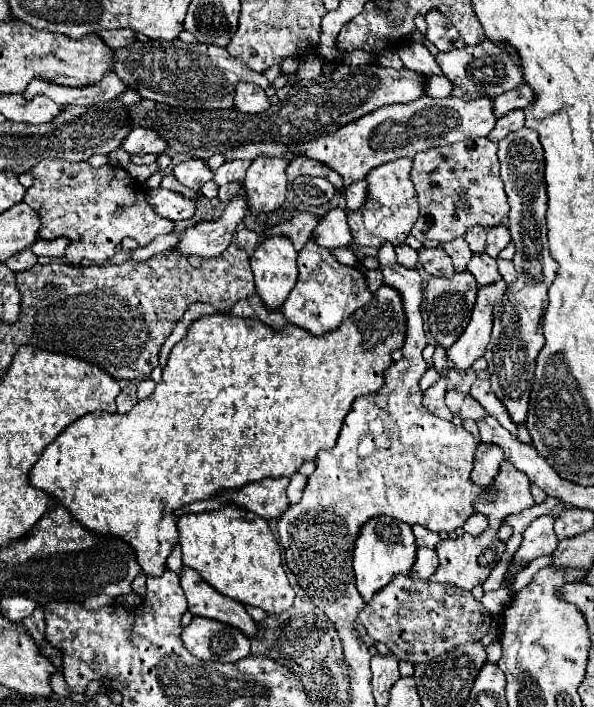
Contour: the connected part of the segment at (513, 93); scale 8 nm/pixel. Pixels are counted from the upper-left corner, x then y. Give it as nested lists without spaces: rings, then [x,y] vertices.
[[[519,85],[499,97],[493,99],[493,105],[495,105],[495,115],[497,117],[503,117],[505,113],[513,111],[513,109],[525,109],[533,99],[533,93],[531,93],[531,87],[527,85]]]

